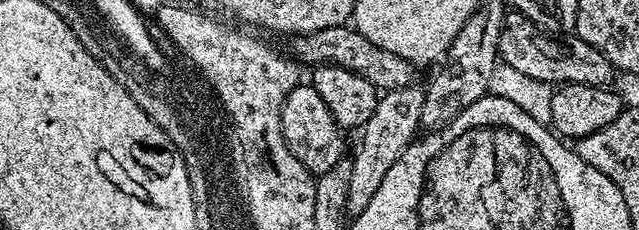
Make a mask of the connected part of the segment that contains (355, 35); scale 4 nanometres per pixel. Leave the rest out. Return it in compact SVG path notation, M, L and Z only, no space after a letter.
M348 24L332 25L319 31L299 33L288 38L288 56L294 62L302 61L308 67L318 65L338 65L371 83L378 91L390 89L404 89L413 77L414 62L403 59L391 51L383 51L381 47L371 43L363 34Z

